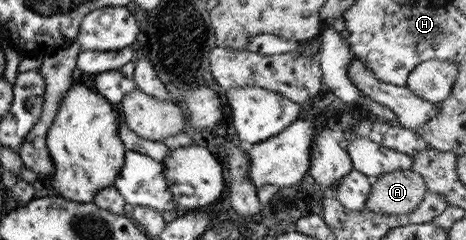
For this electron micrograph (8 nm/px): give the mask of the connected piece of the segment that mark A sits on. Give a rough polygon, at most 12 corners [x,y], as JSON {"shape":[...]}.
{"shape":[[394,170],[372,178],[364,208],[408,214],[424,196],[422,177]]}

